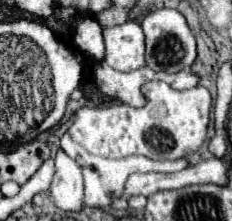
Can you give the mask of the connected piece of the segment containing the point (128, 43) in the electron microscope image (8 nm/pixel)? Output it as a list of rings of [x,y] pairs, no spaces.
[[[126,21],[104,29],[108,65],[118,71],[134,71],[144,67],[144,33],[138,23]]]

